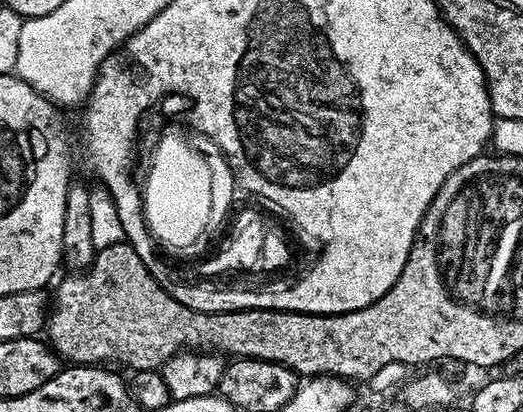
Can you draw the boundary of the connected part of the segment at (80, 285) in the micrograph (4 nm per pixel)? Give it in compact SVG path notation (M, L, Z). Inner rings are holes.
M126 241L98 250L88 270L68 276L70 278L56 283L57 295L54 293L51 298L51 309L47 314L47 341L69 364L122 362L133 372L156 370L174 354L192 347L189 345L196 340L197 334L203 333L205 325L211 322L210 315L197 314L179 304L179 300L175 300L175 296L171 296L168 289L157 281L147 264L139 260L139 252L135 252L135 248L131 248Z

